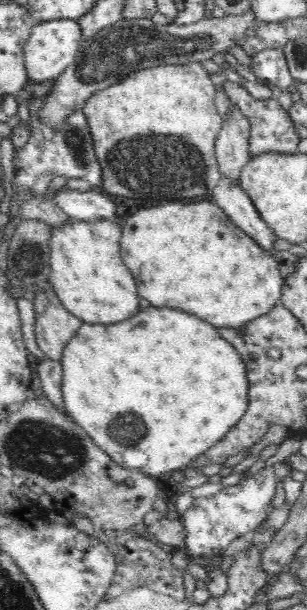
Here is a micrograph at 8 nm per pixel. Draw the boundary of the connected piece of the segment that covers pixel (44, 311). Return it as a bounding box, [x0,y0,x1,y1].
[33,283,83,361]

